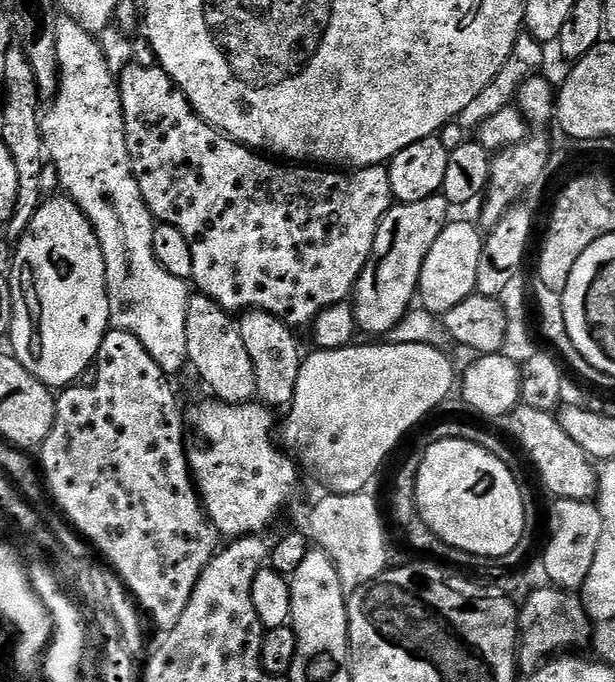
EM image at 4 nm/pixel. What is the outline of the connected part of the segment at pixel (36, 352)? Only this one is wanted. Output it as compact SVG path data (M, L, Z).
M56 194L43 201L14 250L10 271L14 302L11 355L34 378L53 390L63 390L93 367L102 338L110 330L102 246L79 206Z

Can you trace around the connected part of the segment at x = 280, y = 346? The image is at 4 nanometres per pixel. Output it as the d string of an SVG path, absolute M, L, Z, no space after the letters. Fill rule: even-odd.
M257 308L245 311L238 323L246 354L250 354L250 362L254 362L256 400L273 410L291 405L302 363L302 351L300 352L300 344L296 341L297 333L274 314Z

